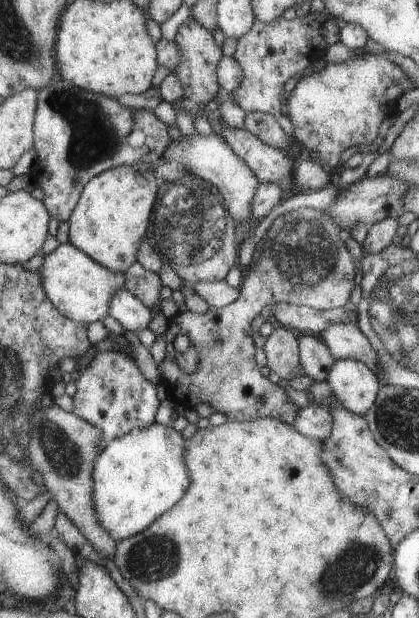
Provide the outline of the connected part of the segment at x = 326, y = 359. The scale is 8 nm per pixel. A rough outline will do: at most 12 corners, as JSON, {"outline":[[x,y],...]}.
{"outline":[[300,335],[304,374],[326,381],[335,361],[313,335]]}

